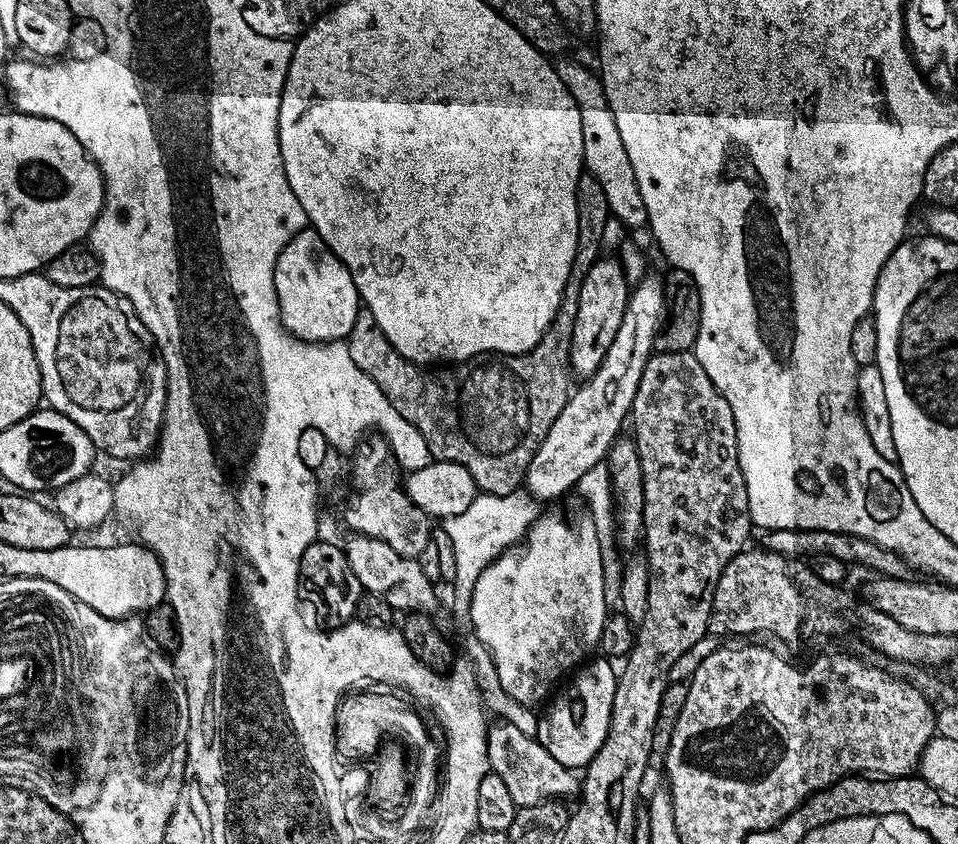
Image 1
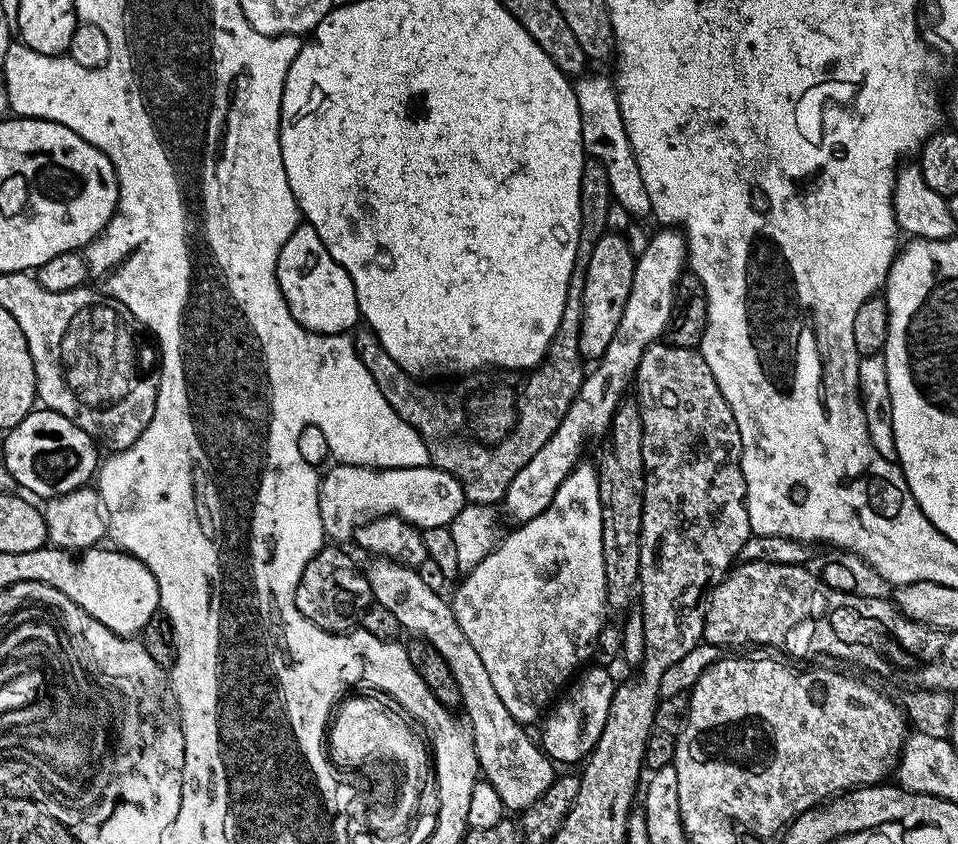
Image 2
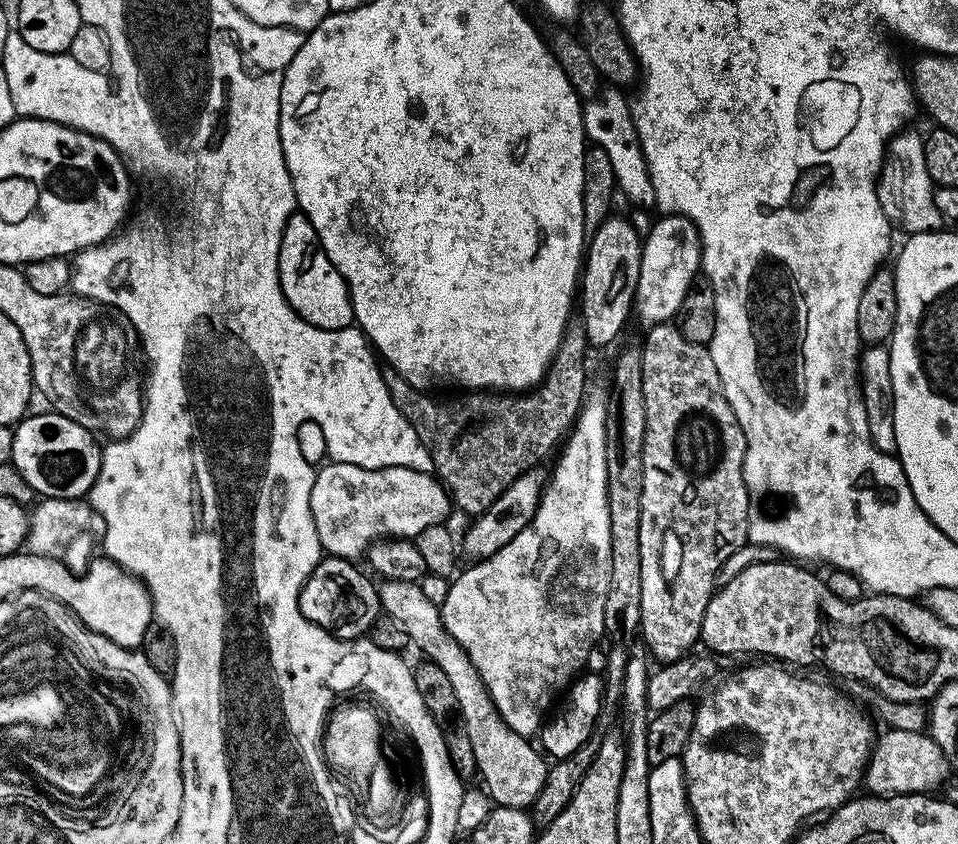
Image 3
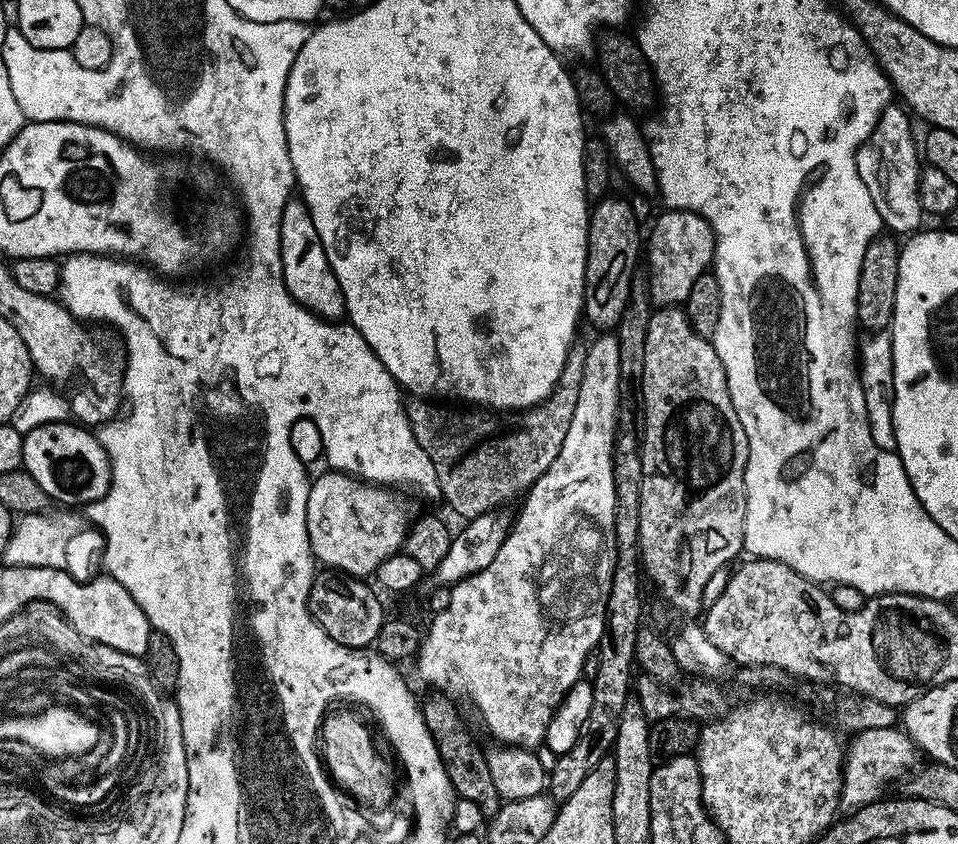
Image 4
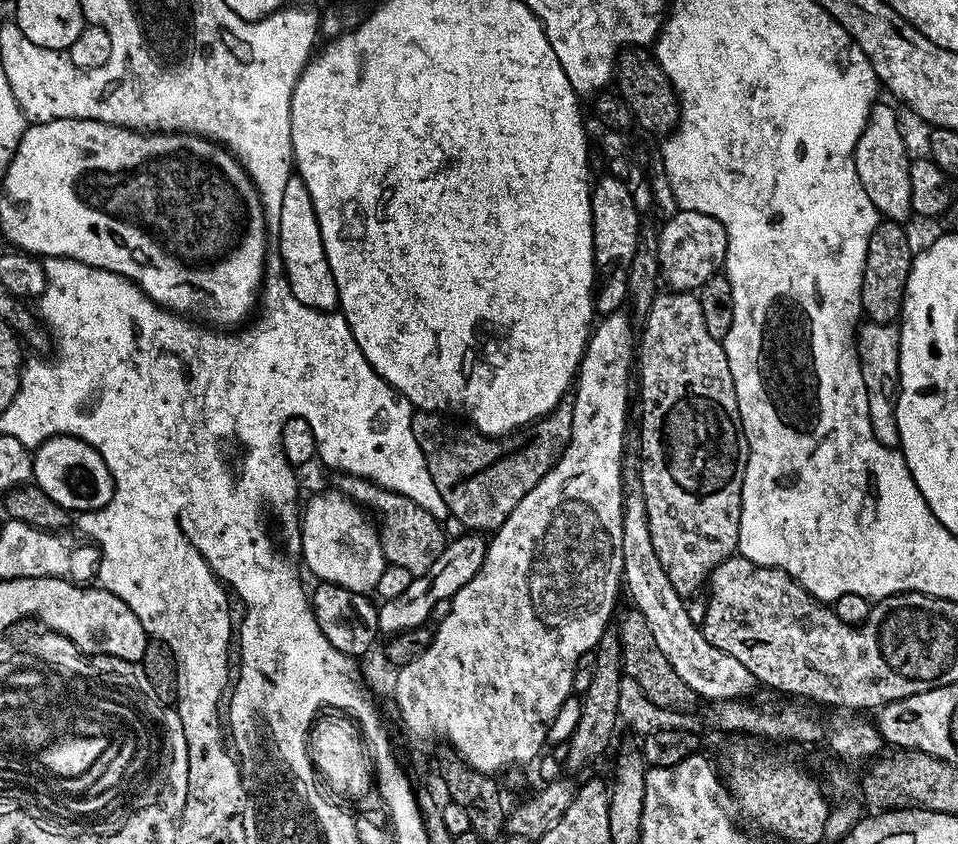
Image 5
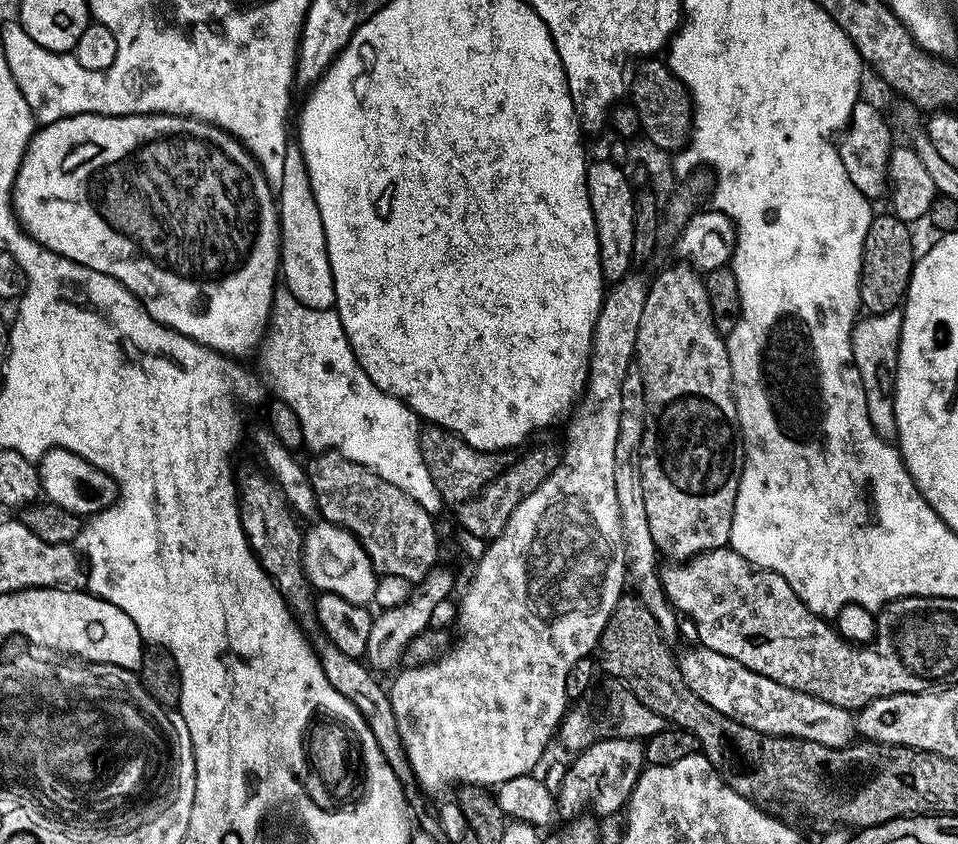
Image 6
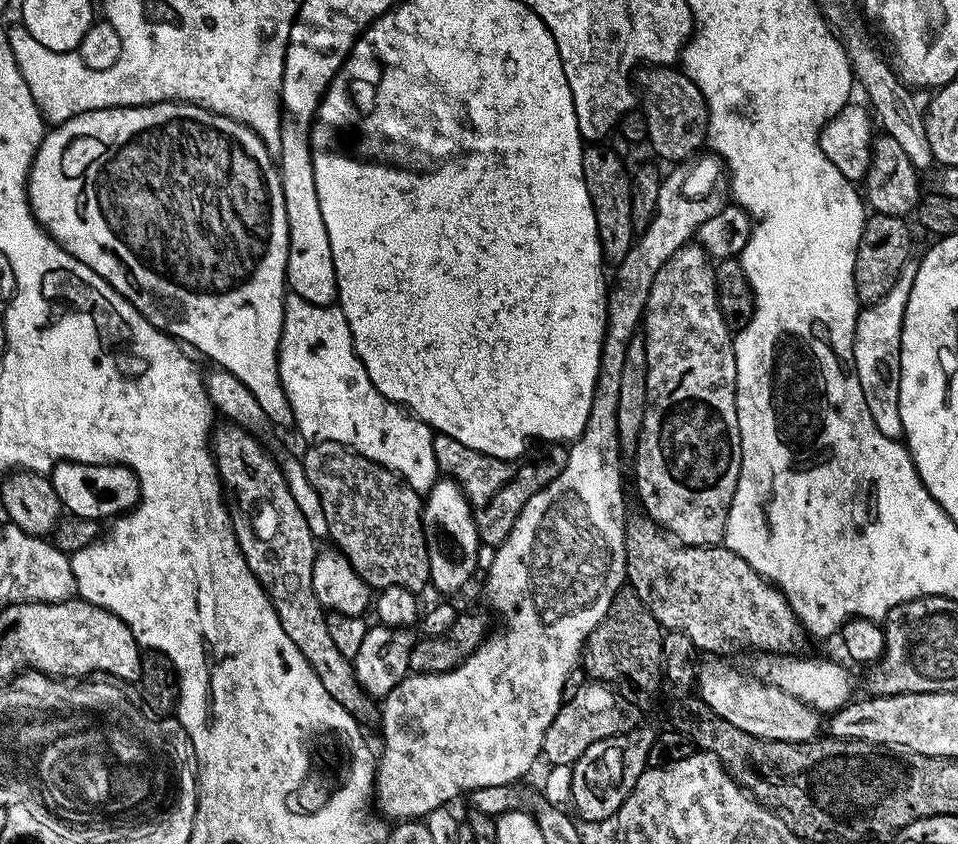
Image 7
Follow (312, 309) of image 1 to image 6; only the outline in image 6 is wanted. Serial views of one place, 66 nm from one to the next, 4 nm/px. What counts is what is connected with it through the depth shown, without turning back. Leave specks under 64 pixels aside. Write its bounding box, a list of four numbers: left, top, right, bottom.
[276,142,336,311]

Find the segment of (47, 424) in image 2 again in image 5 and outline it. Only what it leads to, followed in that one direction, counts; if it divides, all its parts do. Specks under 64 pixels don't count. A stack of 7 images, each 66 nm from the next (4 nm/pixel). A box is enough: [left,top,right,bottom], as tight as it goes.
[32,436,116,514]

